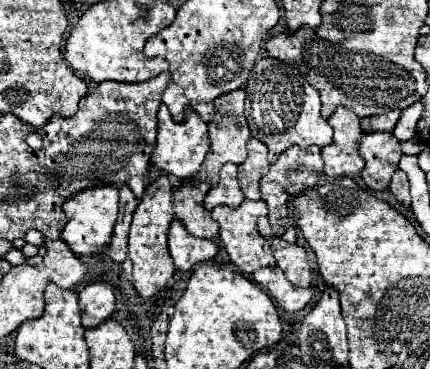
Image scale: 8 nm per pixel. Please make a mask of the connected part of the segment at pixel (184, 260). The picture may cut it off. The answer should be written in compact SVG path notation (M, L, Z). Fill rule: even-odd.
M173 220L169 228L169 254L173 258L175 268L181 272L187 272L195 264L213 260L217 254L217 248L215 248L215 242L211 240L201 240L201 238L187 234L181 222Z

